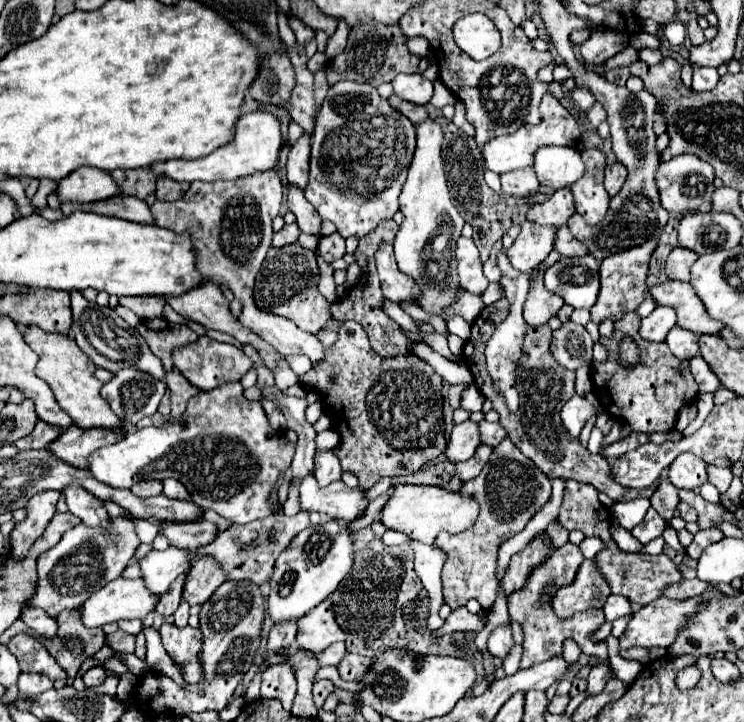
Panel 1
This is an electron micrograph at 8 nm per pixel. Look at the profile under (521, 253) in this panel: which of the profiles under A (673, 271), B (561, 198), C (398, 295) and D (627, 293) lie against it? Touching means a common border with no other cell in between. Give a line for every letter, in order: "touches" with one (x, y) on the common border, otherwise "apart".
A: apart
B: touches (540, 224)
C: apart
D: apart

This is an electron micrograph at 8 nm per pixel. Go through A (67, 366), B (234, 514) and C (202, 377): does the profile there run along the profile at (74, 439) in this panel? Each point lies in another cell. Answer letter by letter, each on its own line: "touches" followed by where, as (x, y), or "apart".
A: touches (95, 429)
B: touches (99, 449)
C: apart

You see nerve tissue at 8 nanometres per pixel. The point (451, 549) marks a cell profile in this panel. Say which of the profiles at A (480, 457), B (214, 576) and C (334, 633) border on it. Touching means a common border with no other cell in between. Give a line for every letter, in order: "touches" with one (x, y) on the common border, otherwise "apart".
A: touches (481, 469)
B: apart
C: apart

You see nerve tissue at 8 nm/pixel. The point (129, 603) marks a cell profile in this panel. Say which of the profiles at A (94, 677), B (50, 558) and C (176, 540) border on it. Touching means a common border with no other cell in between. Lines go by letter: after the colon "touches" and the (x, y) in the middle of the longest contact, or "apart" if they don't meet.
A: apart
B: touches (98, 590)
C: apart

